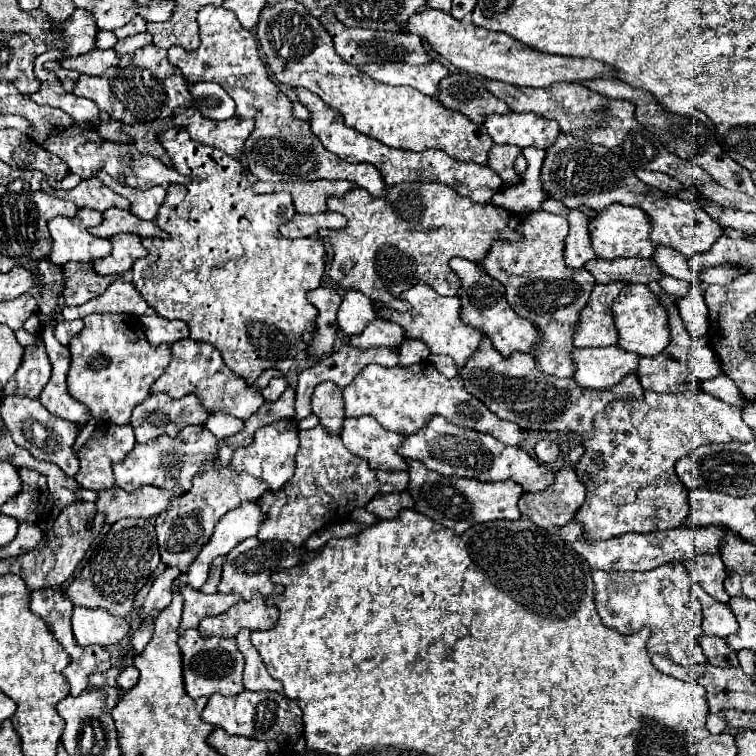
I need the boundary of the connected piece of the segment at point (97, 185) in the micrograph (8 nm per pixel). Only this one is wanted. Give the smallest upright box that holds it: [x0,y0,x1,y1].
[42,178,130,212]

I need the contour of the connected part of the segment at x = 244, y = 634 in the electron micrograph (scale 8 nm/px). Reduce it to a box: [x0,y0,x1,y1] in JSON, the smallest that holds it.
[236,628,282,690]

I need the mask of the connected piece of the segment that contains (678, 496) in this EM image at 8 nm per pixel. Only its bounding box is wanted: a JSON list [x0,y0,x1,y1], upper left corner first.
[576,390,754,540]

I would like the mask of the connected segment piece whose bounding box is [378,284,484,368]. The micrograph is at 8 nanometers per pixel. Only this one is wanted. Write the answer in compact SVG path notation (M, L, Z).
M414 286L412 290L402 294L402 300L410 302L412 310L410 312L394 312L388 308L378 308L378 316L382 320L390 320L400 324L406 330L406 338L418 338L422 342L428 344L430 352L434 354L446 354L456 362L456 368L464 368L468 358L478 350L480 340L484 338L482 332L474 330L472 326L466 326L460 318L460 310L462 310L462 302L458 296L442 296L436 290L432 290L430 286Z

